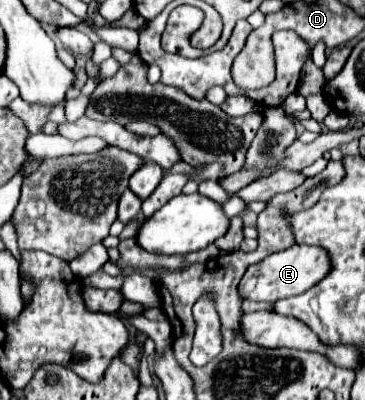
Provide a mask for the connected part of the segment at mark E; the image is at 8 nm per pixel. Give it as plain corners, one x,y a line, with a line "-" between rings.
292,245
290,249
272,253
264,261
250,265
238,285
238,291
244,299
274,303
274,301
308,291
312,285
320,283
322,277
326,277
330,273
330,269
332,269
332,261
330,261
326,249
312,247
312,245

